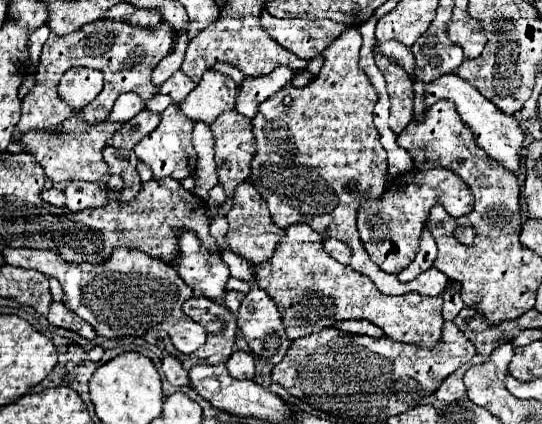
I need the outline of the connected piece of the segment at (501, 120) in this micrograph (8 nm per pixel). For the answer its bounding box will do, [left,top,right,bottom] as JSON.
[412,75,526,173]

